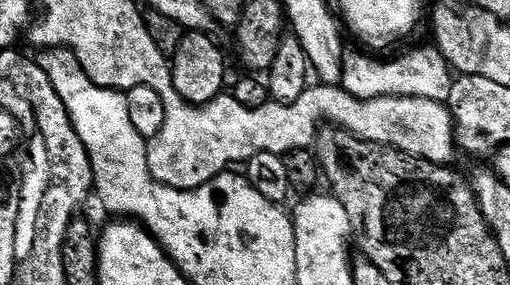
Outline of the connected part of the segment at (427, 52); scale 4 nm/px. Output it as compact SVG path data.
M428 45L388 62L349 50L343 57L340 85L354 98L360 98L362 101L370 98L406 97L431 99L433 102L447 104L454 82L453 70L442 53L437 46Z

